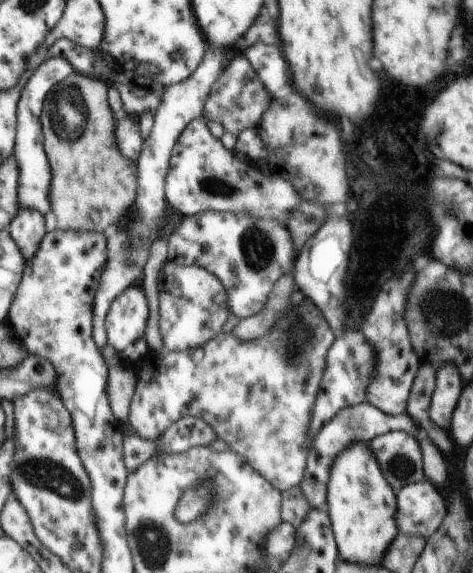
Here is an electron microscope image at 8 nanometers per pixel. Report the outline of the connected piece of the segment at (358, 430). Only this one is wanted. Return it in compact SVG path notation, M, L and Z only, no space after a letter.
M365 401L364 403L345 408L340 411L332 420L321 426L319 434L313 436L312 442L308 442L308 458L304 471L303 480L299 484L307 504L312 509L318 509L321 504L326 502L327 480L329 480L329 470L333 458L343 452L351 442L367 442L374 440L377 436L389 433L390 431L405 432L417 438L418 425L408 416L407 413L398 416L390 416L381 412Z

